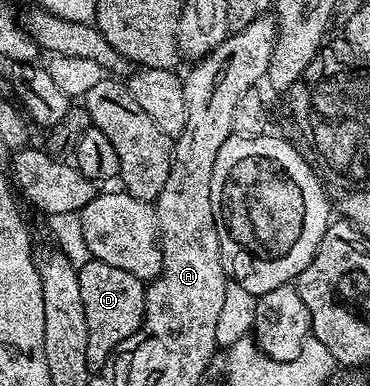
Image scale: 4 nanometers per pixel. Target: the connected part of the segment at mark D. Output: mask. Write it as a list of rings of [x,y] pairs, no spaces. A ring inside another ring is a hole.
[[[89,259],[79,266],[80,290],[82,291],[82,307],[86,309],[86,363],[90,367],[99,367],[106,359],[138,327],[144,318],[145,282],[139,281],[130,271],[122,271],[122,267],[110,267],[110,263],[102,263]]]

